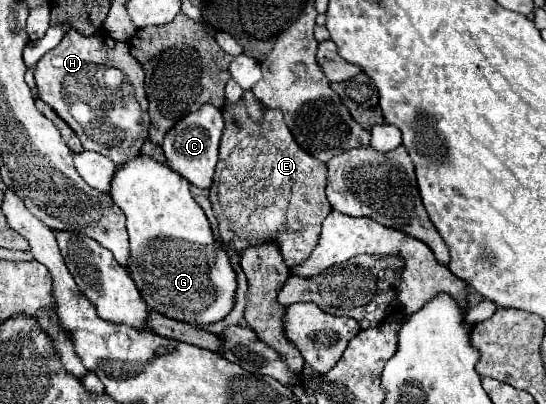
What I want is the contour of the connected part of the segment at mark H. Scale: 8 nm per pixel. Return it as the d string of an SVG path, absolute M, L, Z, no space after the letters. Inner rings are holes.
M72 29L32 71L40 99L72 127L84 149L110 157L116 165L140 153L150 125L148 101L144 93L144 71L130 55L126 41L116 41L108 33L104 33L104 37L86 37Z

